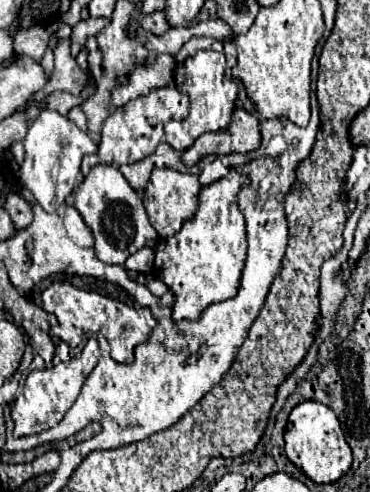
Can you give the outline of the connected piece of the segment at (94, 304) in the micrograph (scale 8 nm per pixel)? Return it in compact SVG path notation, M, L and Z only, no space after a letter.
M66 281L52 283L42 291L42 309L58 319L58 335L70 347L78 347L84 333L102 333L110 343L112 359L118 363L132 363L134 347L146 343L156 327L156 319L148 307L128 307L122 301L78 289Z

